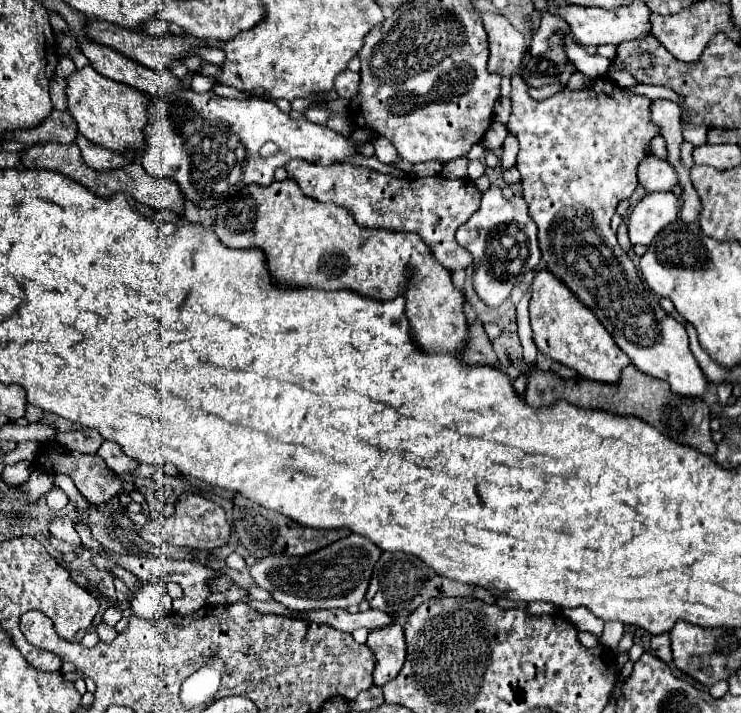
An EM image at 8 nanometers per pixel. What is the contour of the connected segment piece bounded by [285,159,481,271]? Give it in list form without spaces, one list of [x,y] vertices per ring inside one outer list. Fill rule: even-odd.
[[[301,159],[289,161],[285,171],[307,197],[347,209],[361,227],[385,227],[393,231],[417,233],[427,243],[433,257],[449,271],[467,269],[473,263],[471,253],[455,241],[455,231],[479,209],[481,191],[471,179],[447,179],[441,175],[395,179],[351,163],[321,167],[313,163],[309,165]]]

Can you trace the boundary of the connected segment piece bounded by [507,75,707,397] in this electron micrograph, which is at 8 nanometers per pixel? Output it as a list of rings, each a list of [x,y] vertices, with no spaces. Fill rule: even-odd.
[[[521,75],[511,77],[513,113],[507,123],[507,131],[513,137],[517,137],[521,145],[515,167],[521,173],[521,185],[525,189],[523,195],[529,205],[529,215],[533,217],[539,229],[541,257],[545,259],[547,269],[561,283],[565,283],[583,305],[587,305],[597,315],[597,319],[611,333],[621,351],[631,357],[633,365],[639,371],[669,381],[671,391],[677,395],[703,397],[707,391],[707,379],[689,349],[685,325],[667,315],[659,307],[659,297],[651,295],[651,291],[645,289],[645,283],[637,275],[637,269],[629,259],[627,251],[623,251],[617,243],[617,233],[609,227],[617,203],[629,199],[637,187],[637,173],[633,173],[633,169],[637,169],[639,161],[643,159],[647,131],[651,139],[661,135],[659,127],[649,121],[651,99],[627,93],[619,85],[613,85],[613,89],[609,89],[611,81],[613,79],[605,77],[595,79],[595,89],[563,89],[561,93],[555,93],[549,99],[537,101],[529,97],[527,85],[523,83]]]

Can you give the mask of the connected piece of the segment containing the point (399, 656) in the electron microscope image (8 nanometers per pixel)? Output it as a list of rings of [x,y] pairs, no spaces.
[[[393,621],[393,625],[373,629],[367,639],[367,647],[373,651],[377,659],[377,667],[373,671],[375,685],[385,685],[397,677],[405,659],[405,637],[403,627]]]

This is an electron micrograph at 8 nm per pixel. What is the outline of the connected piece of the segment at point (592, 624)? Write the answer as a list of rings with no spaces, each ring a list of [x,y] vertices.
[[[577,607],[577,609],[563,609],[565,617],[577,627],[577,629],[583,629],[583,631],[589,631],[593,635],[597,635],[599,643],[601,643],[601,635],[603,635],[603,621],[599,617],[595,617],[589,609],[583,609],[583,607]]]

